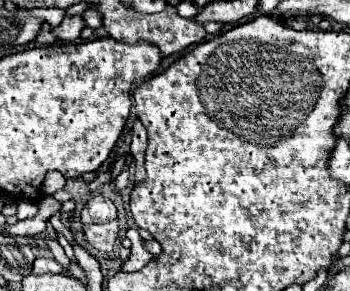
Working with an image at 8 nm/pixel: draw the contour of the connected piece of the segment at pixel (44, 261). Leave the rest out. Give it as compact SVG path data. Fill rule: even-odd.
M36 258L34 260L34 274L46 274L46 272L52 272L52 274L56 274L56 272L60 272L60 264L56 262L56 260L52 260L52 258Z

